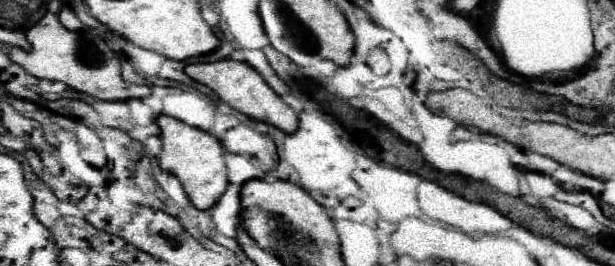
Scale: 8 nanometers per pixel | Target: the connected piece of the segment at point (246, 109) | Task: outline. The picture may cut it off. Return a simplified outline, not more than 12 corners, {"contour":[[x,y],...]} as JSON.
{"contour":[[245,62],[185,66],[223,102],[287,134],[297,114]]}

